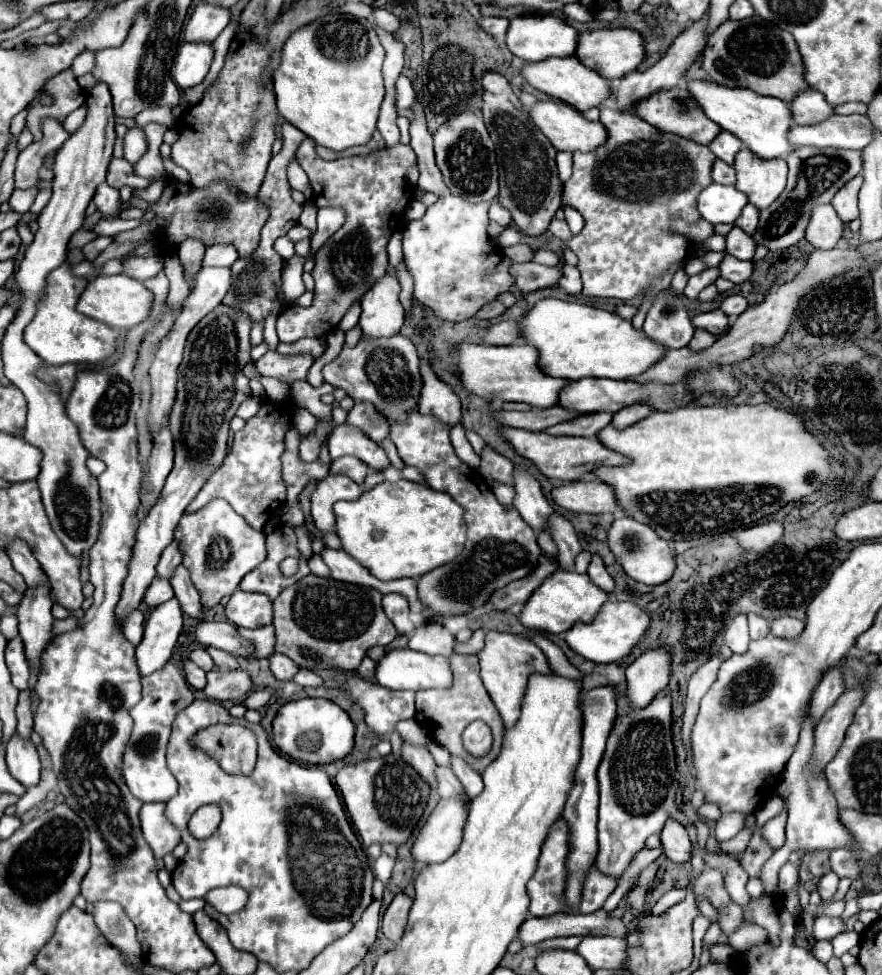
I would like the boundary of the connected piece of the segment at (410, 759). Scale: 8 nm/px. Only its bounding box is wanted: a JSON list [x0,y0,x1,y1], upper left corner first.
[402,741,438,789]

